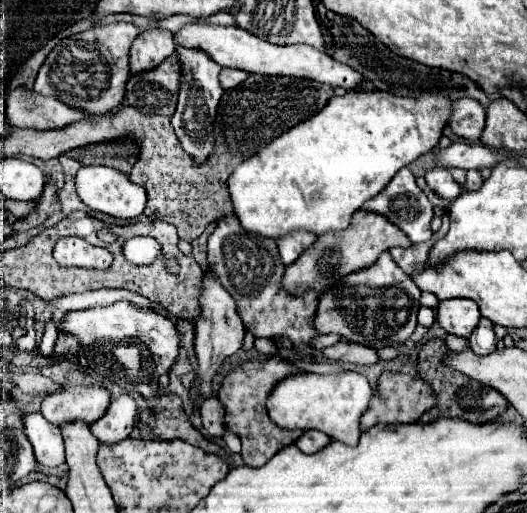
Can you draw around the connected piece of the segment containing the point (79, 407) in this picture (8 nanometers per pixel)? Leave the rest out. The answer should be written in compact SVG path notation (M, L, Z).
M70 372L66 386L60 394L50 394L42 400L42 416L52 424L66 422L86 422L92 424L106 412L110 404L110 394L106 388L98 386L84 372Z

